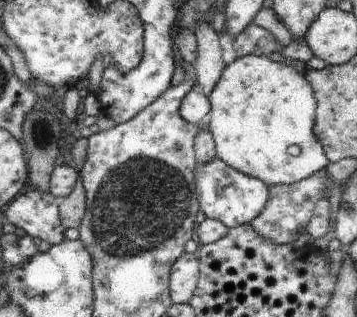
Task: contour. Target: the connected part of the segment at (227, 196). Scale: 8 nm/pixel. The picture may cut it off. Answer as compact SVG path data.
M217 157L208 164L197 165L194 176L200 210L206 214L206 218L214 219L228 229L250 224L268 204L270 187L266 183L239 173Z

